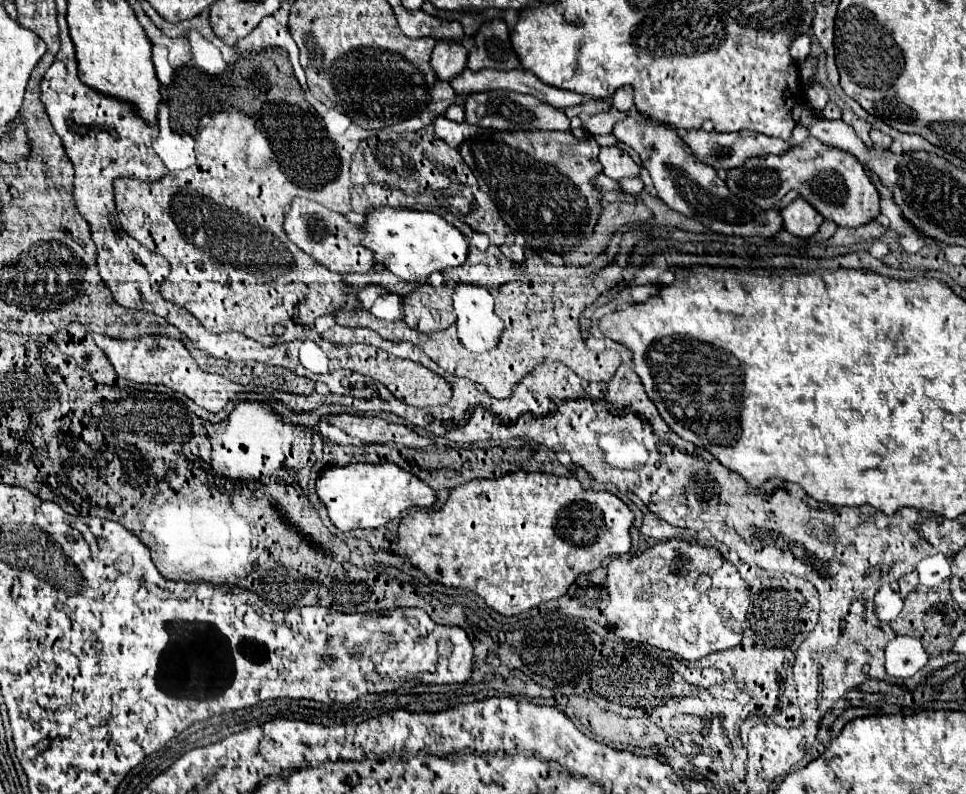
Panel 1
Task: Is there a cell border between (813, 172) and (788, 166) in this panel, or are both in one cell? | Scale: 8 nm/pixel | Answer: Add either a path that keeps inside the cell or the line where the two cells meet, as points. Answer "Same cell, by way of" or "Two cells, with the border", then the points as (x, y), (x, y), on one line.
Same cell, by way of (800, 170)

